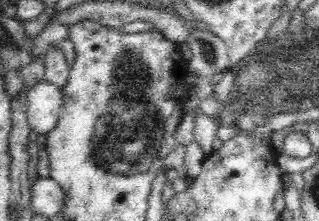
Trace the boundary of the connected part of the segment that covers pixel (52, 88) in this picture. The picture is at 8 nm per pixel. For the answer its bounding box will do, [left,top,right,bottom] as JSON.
[26,80,63,134]

